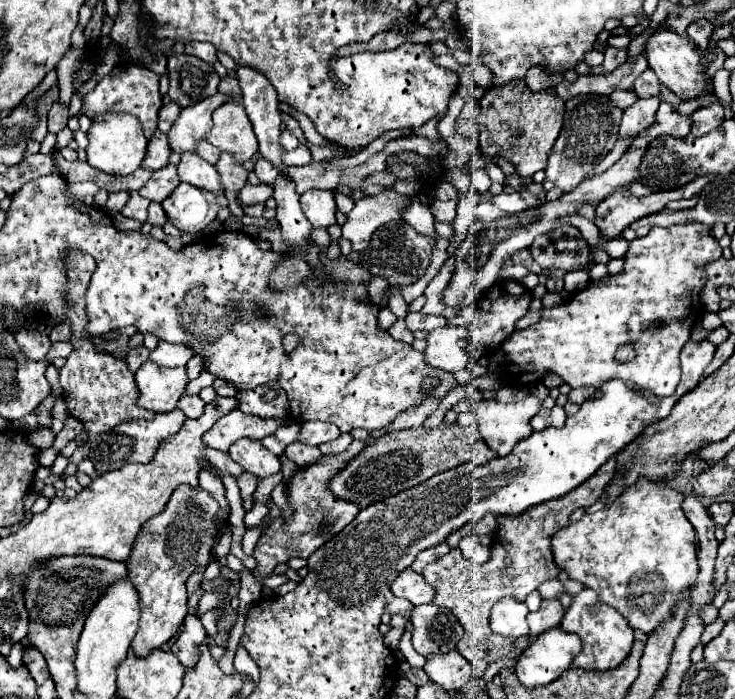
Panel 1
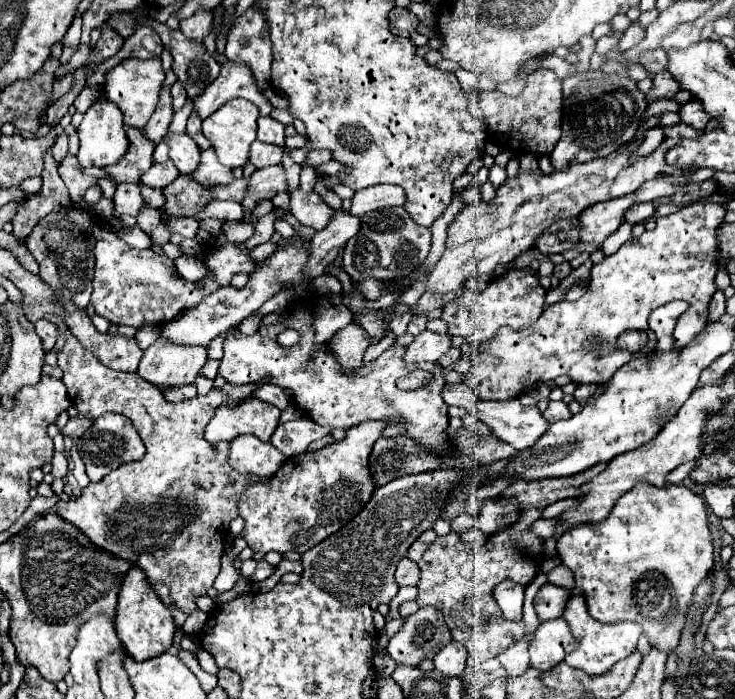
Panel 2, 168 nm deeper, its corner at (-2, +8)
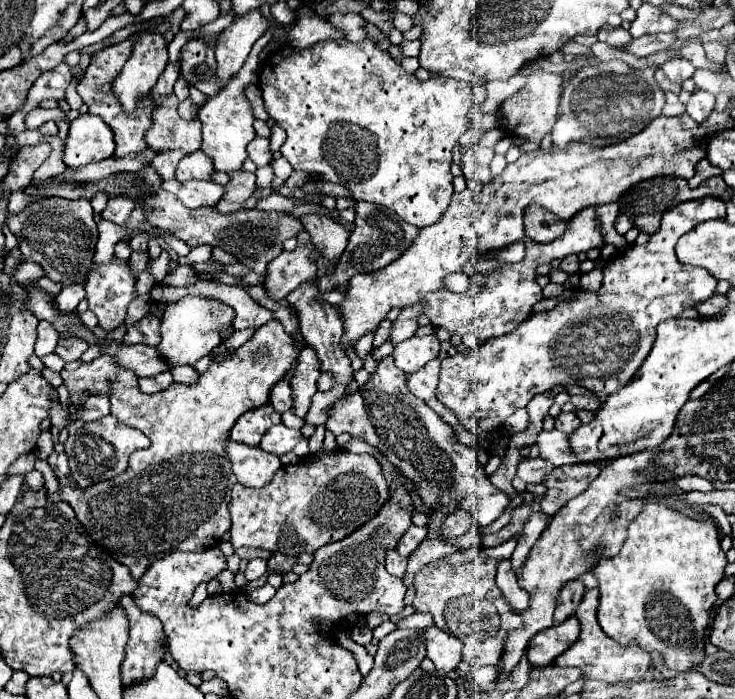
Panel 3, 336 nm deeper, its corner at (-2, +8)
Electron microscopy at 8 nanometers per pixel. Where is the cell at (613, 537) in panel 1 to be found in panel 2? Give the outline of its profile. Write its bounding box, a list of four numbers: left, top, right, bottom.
[557,484,715,652]

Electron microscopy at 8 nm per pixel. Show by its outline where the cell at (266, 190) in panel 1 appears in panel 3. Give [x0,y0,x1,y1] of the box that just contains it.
[161,180,225,210]

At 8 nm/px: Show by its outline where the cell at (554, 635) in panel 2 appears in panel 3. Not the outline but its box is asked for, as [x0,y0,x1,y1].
[527,616,579,666]

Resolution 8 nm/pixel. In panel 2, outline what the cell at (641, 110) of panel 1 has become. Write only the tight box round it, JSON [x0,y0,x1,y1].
[647,70,681,102]

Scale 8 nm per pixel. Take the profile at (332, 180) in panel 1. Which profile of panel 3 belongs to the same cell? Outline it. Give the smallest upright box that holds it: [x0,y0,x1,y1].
[217,170,257,214]

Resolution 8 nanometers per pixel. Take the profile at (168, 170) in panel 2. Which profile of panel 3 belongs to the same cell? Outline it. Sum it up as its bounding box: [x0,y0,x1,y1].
[151,152,183,180]

